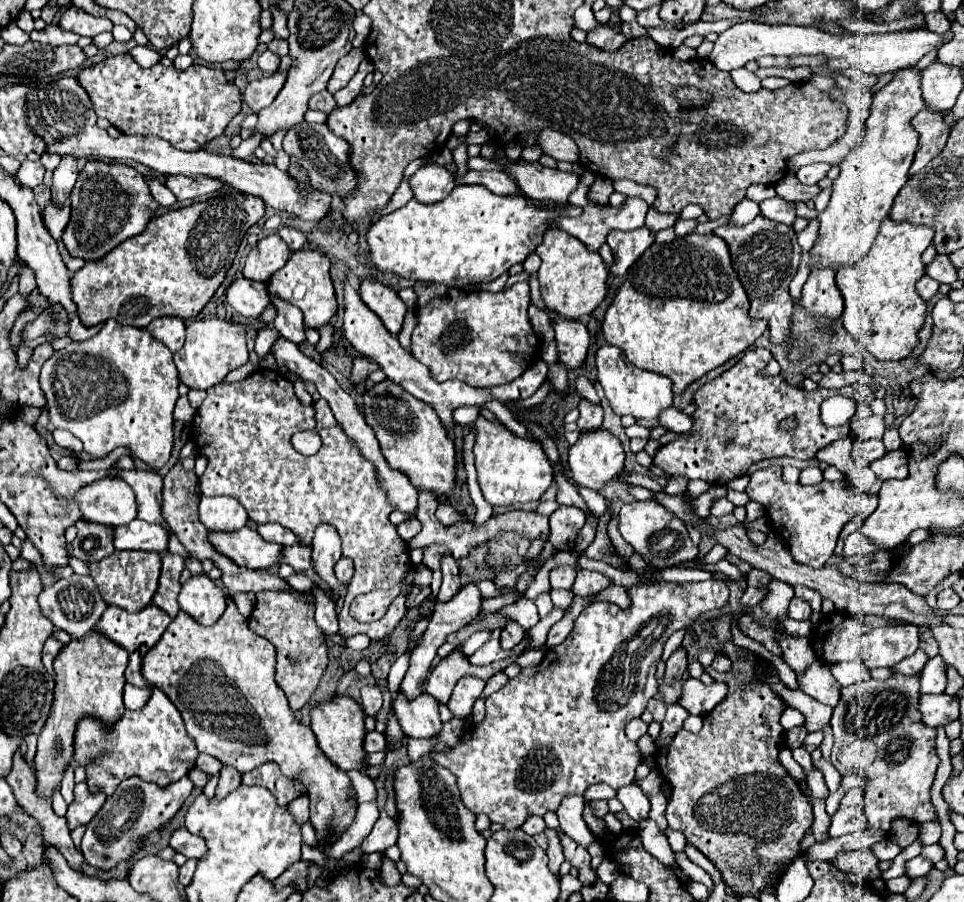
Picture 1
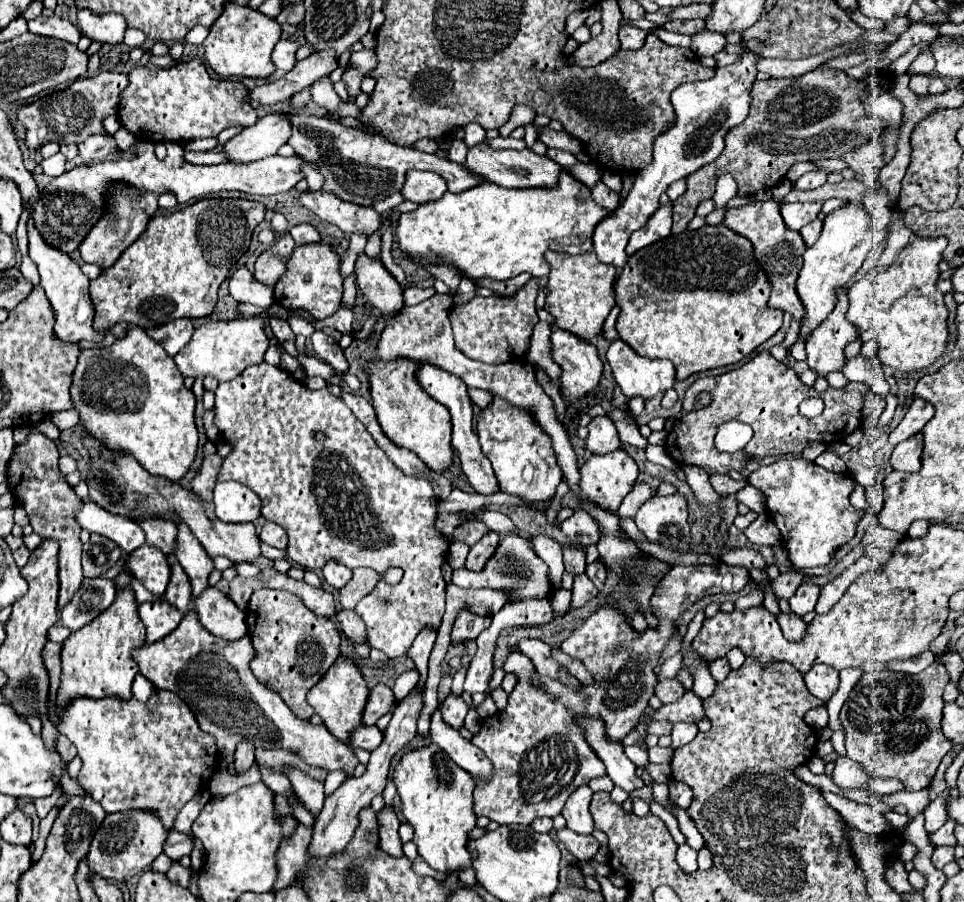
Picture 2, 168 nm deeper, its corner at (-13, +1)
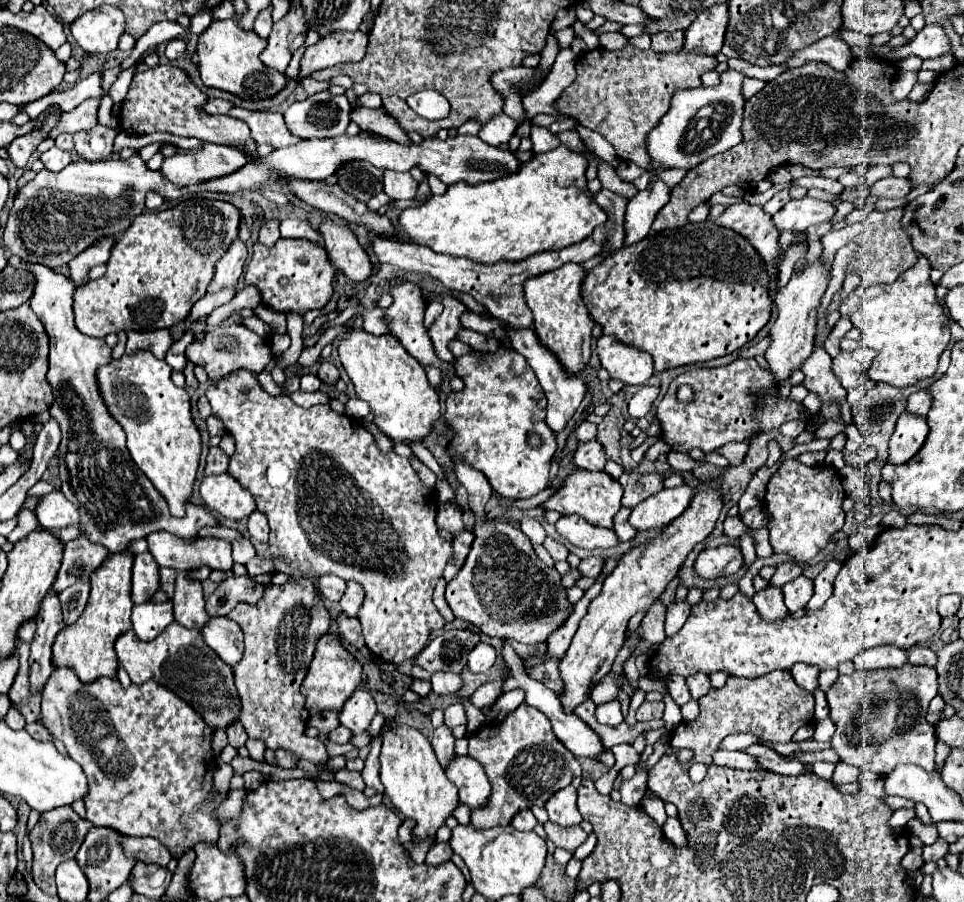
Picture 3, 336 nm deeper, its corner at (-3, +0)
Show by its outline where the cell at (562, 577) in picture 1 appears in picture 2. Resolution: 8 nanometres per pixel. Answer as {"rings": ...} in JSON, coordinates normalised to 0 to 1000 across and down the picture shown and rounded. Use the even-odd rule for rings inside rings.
{"rings":[[[586,605],[584,608],[584,623],[586,623],[586,632],[596,636],[596,634],[607,634],[607,612],[594,605]]]}

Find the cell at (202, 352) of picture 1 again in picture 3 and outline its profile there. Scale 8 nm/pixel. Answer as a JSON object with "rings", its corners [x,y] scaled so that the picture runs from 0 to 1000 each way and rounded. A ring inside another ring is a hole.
{"rings":[[[238,358],[238,360],[227,360],[223,367],[213,369],[211,378],[198,378],[198,382],[192,387],[192,396],[196,402],[211,407],[219,422],[227,422],[235,418],[240,411],[246,411],[250,407],[262,414],[271,414],[281,400],[281,389],[279,389],[279,380],[269,371],[265,371],[260,365]]]}

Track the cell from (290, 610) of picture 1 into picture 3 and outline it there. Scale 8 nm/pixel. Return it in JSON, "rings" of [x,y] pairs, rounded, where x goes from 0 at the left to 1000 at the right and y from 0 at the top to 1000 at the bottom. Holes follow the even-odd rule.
{"rings":[[[302,640],[296,649],[279,649],[273,664],[267,671],[248,669],[238,682],[254,704],[254,724],[250,728],[250,737],[244,742],[244,762],[250,773],[250,802],[260,819],[271,819],[283,833],[298,830],[308,841],[321,841],[329,850],[341,844],[337,826],[329,824],[329,819],[321,819],[316,815],[321,790],[316,786],[316,773],[310,768],[310,762],[316,753],[316,746],[325,733],[329,711],[341,697],[341,677],[337,675],[335,666],[329,662],[325,646],[318,640]]]}

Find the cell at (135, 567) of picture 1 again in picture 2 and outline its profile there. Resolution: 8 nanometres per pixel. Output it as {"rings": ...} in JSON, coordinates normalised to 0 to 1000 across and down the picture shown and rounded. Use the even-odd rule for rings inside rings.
{"rings":[[[159,605],[142,608],[132,623],[132,632],[161,661],[169,661],[175,647],[175,621]]]}

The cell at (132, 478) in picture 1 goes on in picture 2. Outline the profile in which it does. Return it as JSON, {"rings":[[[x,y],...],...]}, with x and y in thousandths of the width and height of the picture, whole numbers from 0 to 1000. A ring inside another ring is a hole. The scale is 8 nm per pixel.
{"rings":[[[184,581],[184,585],[186,585],[186,612],[182,612],[182,619],[190,627],[192,636],[196,639],[198,659],[202,665],[217,650],[215,641],[221,632],[221,621],[215,616],[215,612],[211,612],[206,599],[202,599],[194,590],[192,581]]]}

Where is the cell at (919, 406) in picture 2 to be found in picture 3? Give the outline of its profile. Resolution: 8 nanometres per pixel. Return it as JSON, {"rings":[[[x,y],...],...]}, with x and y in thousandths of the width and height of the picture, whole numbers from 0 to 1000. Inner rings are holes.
{"rings":[[[951,433],[941,445],[941,456],[953,462],[960,462],[964,458],[964,451],[966,451],[966,438],[962,433]]]}

